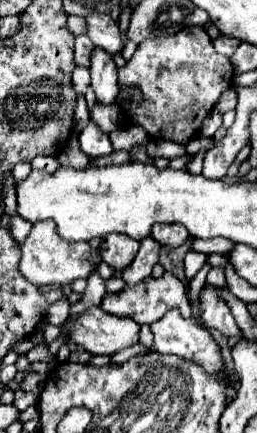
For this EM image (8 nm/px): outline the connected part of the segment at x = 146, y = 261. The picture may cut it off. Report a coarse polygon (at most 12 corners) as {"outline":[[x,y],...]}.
{"outline":[[151,237],[141,241],[139,253],[119,273],[125,287],[151,275],[161,245]]}

